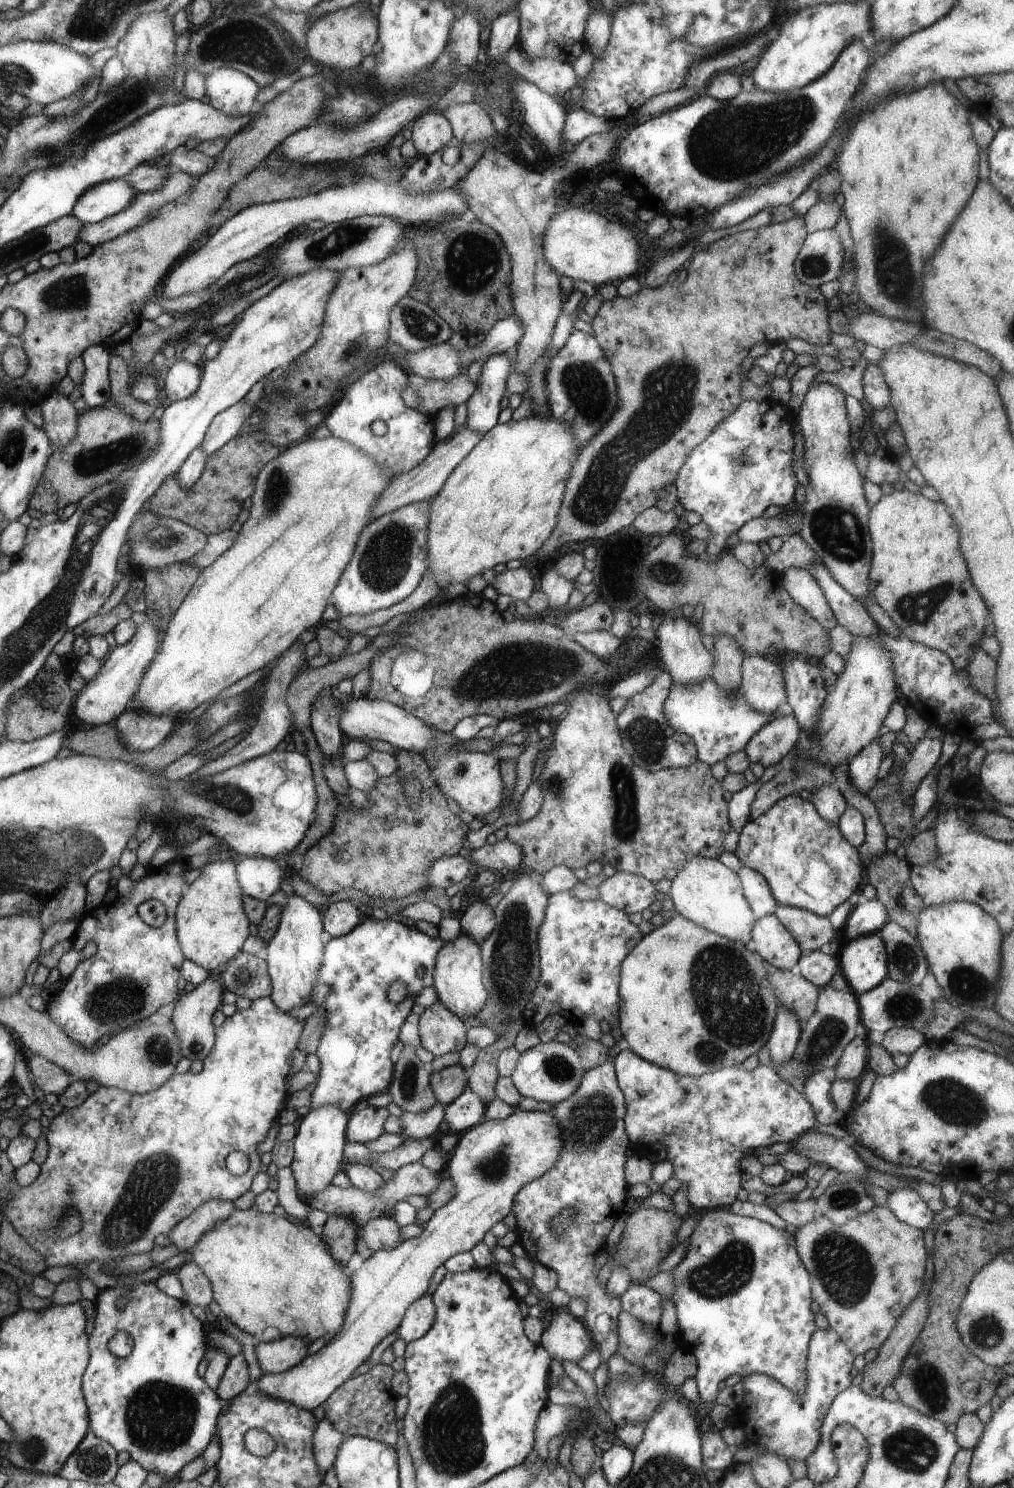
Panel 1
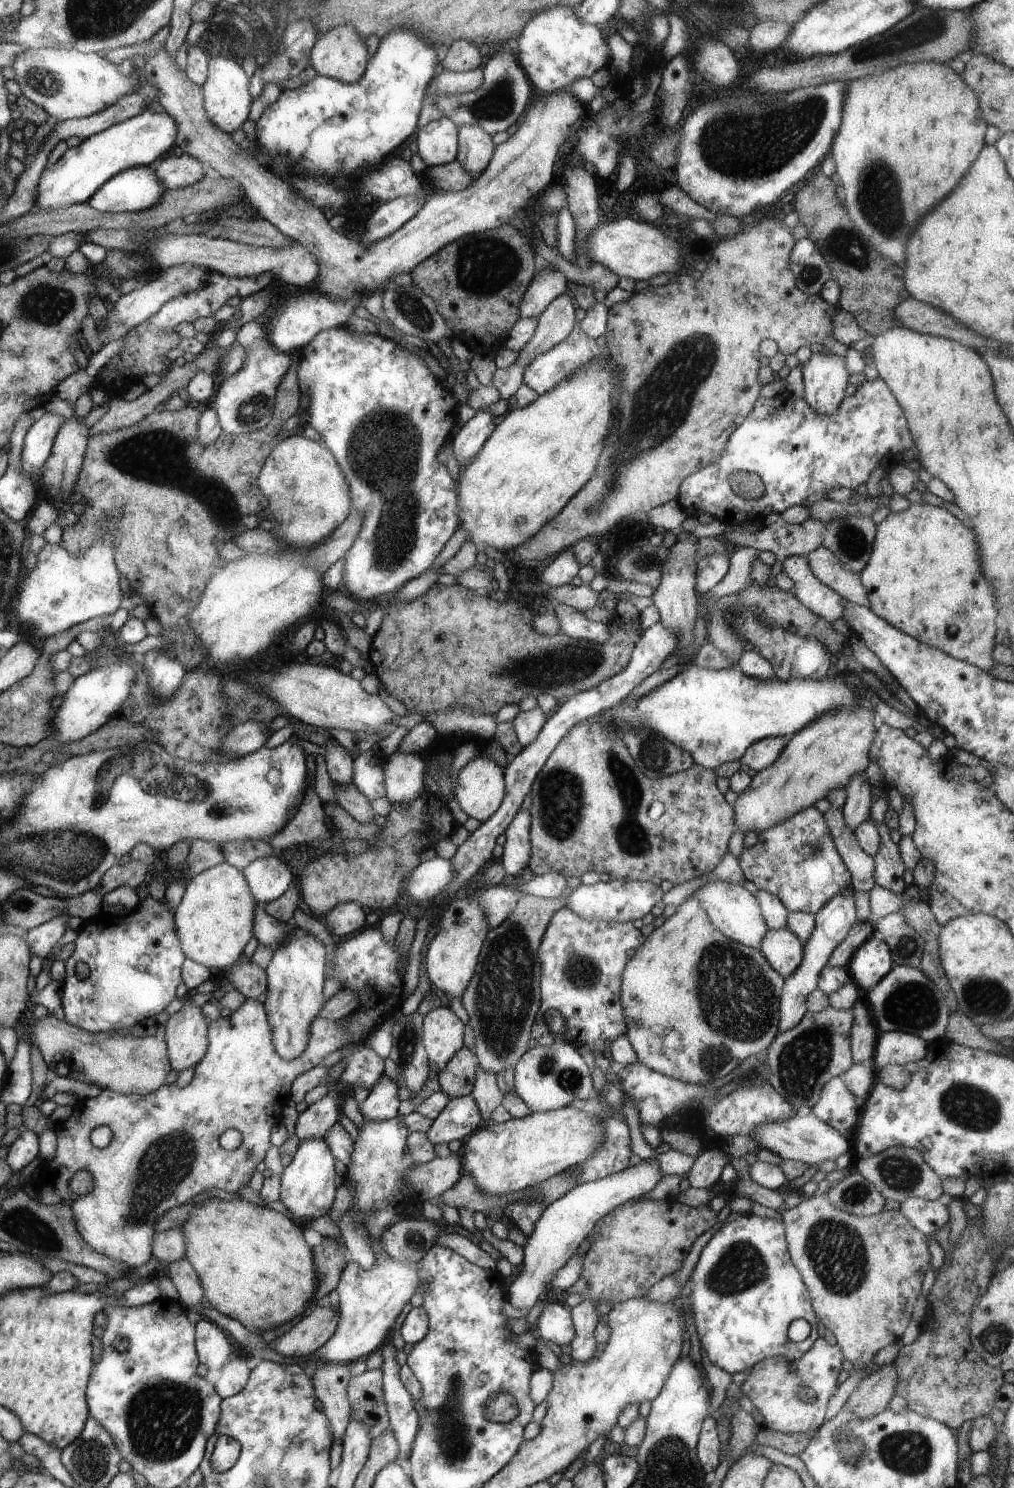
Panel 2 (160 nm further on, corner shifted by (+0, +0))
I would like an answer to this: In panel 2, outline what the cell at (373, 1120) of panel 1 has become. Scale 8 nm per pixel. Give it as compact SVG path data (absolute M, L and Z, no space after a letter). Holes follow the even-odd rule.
M384 1074L374 1088L370 1089L368 1097L359 1102L359 1109L366 1121L385 1121L398 1114L398 1082Z

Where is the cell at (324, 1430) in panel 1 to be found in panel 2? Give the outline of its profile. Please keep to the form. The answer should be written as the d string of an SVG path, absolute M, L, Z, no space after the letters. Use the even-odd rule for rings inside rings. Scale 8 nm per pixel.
M328 1365L318 1367L311 1377L316 1398L322 1400L324 1414L330 1418L330 1430L335 1439L342 1438L351 1417L347 1393L348 1378L348 1368Z

